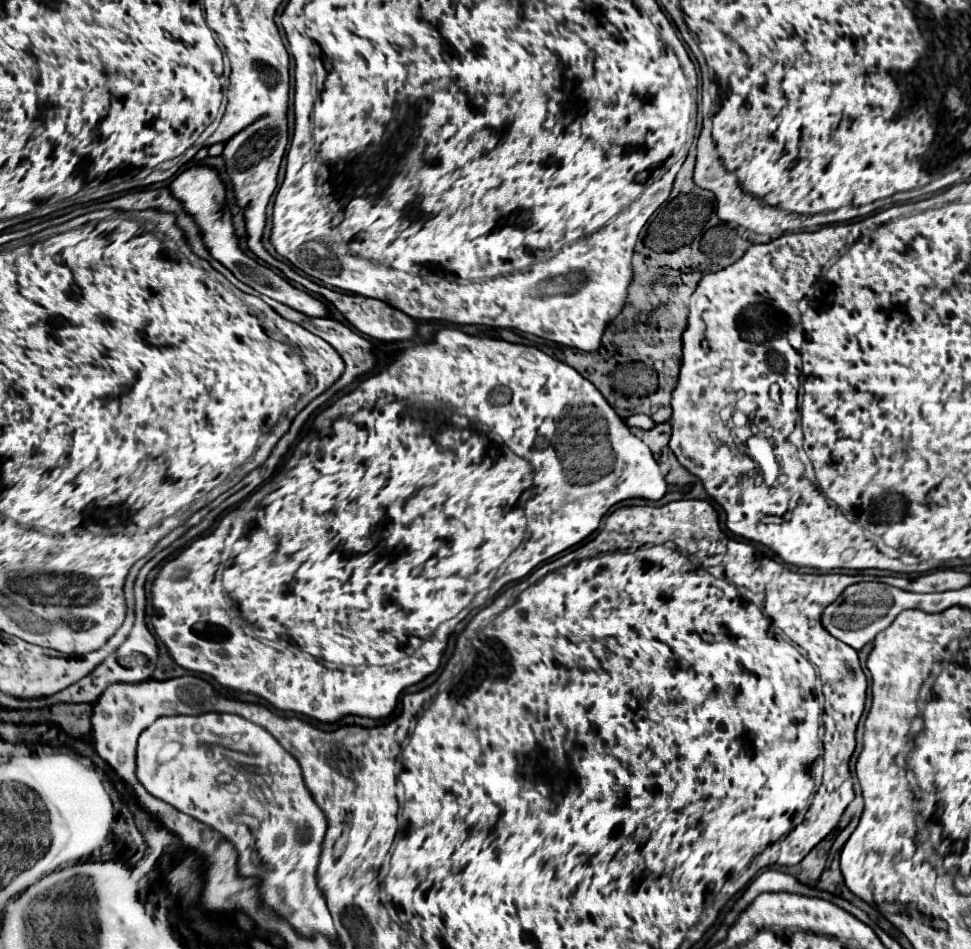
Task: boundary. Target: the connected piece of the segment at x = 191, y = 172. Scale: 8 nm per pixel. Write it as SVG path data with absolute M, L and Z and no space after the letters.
M190 167L186 171L182 171L170 185L170 191L174 195L174 199L178 199L184 207L186 213L190 213L190 217L194 217L194 223L198 225L198 229L202 229L202 239L206 249L210 251L210 255L220 261L226 269L232 271L232 275L236 279L240 279L242 283L250 285L252 289L256 289L262 295L268 295L288 307L294 307L310 317L328 317L326 307L314 299L312 295L308 295L302 289L296 289L294 285L290 285L284 277L276 275L270 267L254 261L252 257L244 255L238 247L238 239L234 235L234 227L232 227L232 215L226 207L226 189L218 177L218 173L210 167Z

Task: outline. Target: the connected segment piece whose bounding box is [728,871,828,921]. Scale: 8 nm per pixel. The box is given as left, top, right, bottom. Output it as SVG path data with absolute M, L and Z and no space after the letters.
M764 871L750 881L746 891L734 903L734 907L728 915L728 921L734 921L760 893L780 893L780 891L798 893L798 895L806 895L806 897L822 897L822 899L828 895L824 891L818 891L814 887L806 887L806 885L798 883L792 875L786 875L786 873L780 873L780 871Z

